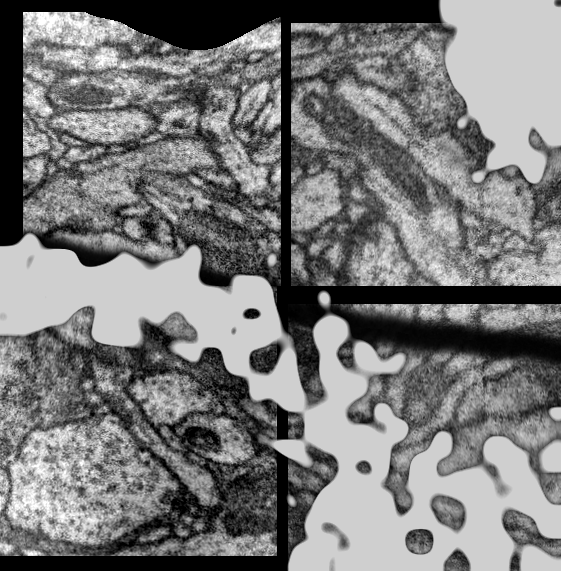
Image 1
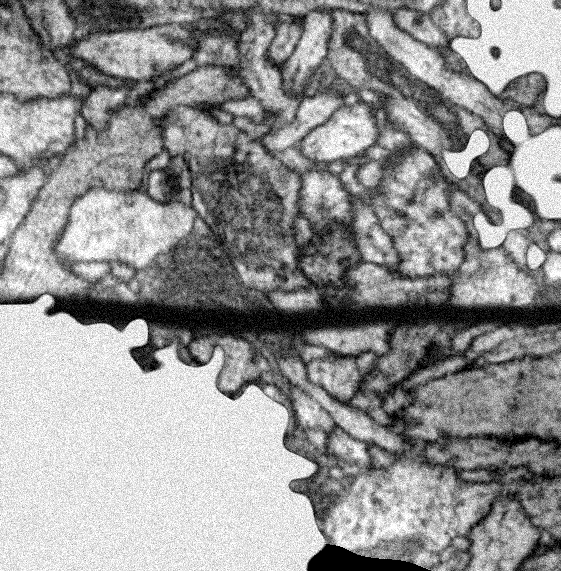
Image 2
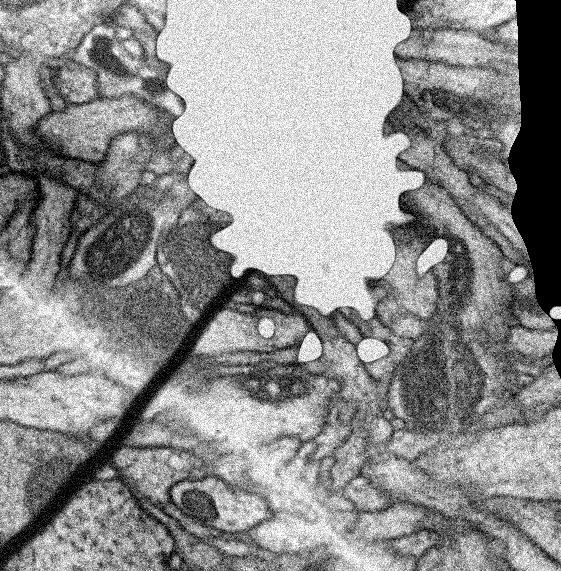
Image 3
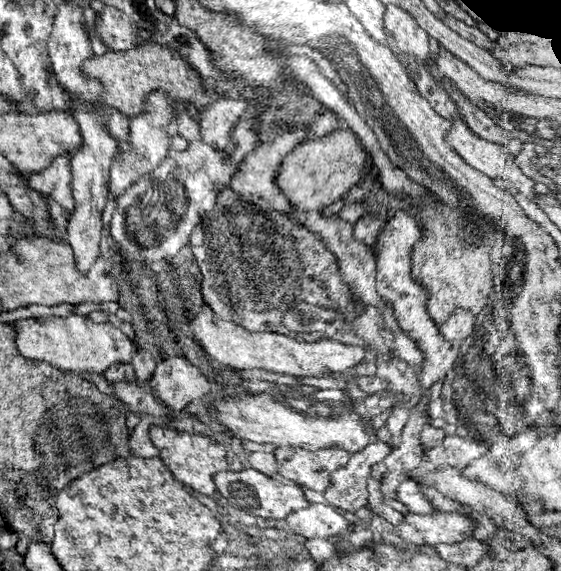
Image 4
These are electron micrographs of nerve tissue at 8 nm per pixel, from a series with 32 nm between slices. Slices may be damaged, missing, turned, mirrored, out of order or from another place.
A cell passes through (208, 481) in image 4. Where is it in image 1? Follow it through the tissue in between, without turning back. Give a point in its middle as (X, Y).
(167, 396)

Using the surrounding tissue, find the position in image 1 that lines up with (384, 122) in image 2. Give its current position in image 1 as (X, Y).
(346, 192)

